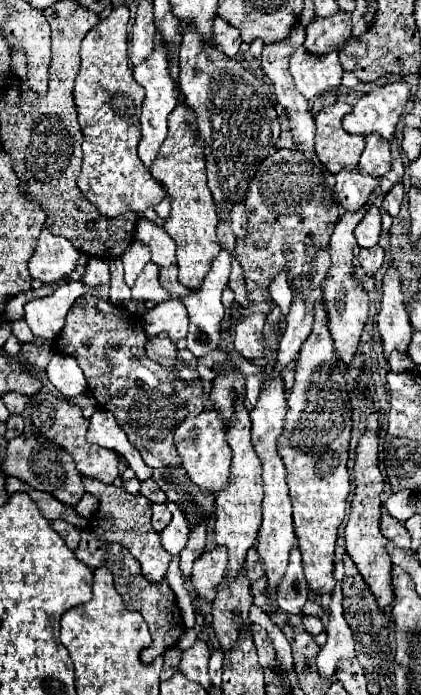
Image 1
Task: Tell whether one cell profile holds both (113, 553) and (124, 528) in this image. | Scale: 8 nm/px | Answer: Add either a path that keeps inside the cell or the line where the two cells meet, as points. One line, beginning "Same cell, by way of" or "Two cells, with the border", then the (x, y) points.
Two cells, with the border (87, 529), (100, 540), (118, 543), (127, 548), (140, 563), (142, 576), (148, 582), (158, 583), (165, 581)

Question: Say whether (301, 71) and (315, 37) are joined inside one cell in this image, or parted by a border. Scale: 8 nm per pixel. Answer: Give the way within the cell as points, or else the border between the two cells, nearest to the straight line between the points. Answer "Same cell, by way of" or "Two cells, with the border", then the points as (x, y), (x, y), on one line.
Two cells, with the border (303, 47), (306, 49), (306, 52), (308, 52), (309, 55), (314, 55), (315, 57), (325, 56), (330, 52), (338, 51)

